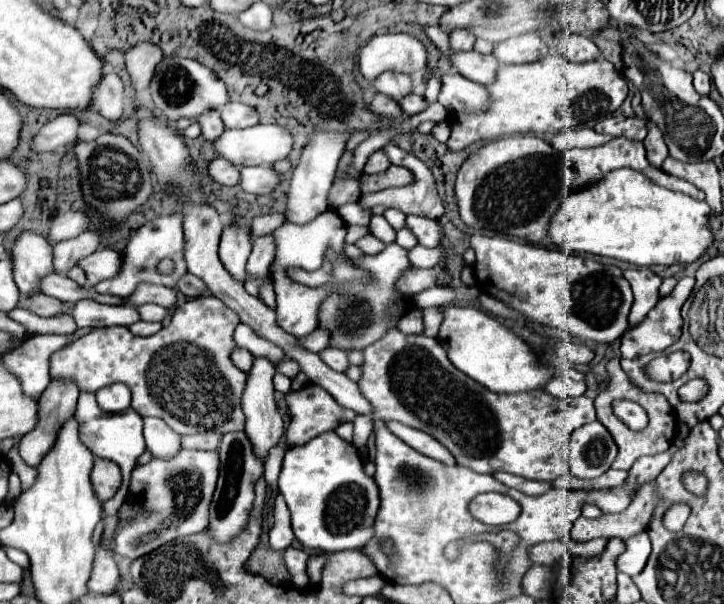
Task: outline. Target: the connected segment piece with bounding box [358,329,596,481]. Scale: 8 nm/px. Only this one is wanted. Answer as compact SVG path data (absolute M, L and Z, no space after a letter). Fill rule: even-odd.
M398 329L388 331L388 335L384 335L380 341L364 349L362 371L364 375L358 385L364 397L372 401L372 407L376 409L376 417L384 417L386 421L400 421L408 427L432 435L454 455L458 465L470 467L476 473L492 475L496 471L506 471L512 475L520 475L524 479L554 481L556 477L568 471L564 461L564 451L572 431L596 419L594 403L584 395L556 399L544 393L542 389L536 389L532 393L500 395L488 391L480 383L476 383L476 393L474 393L474 381L468 379L464 373L460 373L448 361L444 347L436 339L426 335L404 335ZM572 405L574 409L564 413L564 407L572 407Z

